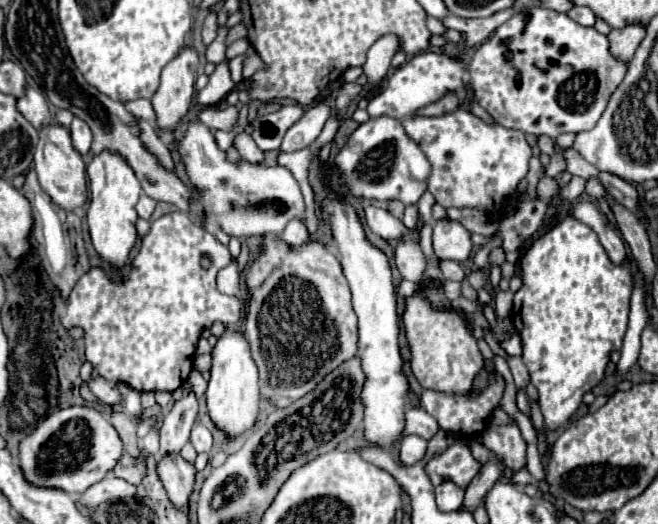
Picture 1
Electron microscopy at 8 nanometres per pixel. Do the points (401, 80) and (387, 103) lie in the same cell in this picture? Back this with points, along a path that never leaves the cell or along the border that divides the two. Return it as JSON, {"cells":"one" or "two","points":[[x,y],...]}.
{"cells":"one","points":[[397,92]]}

